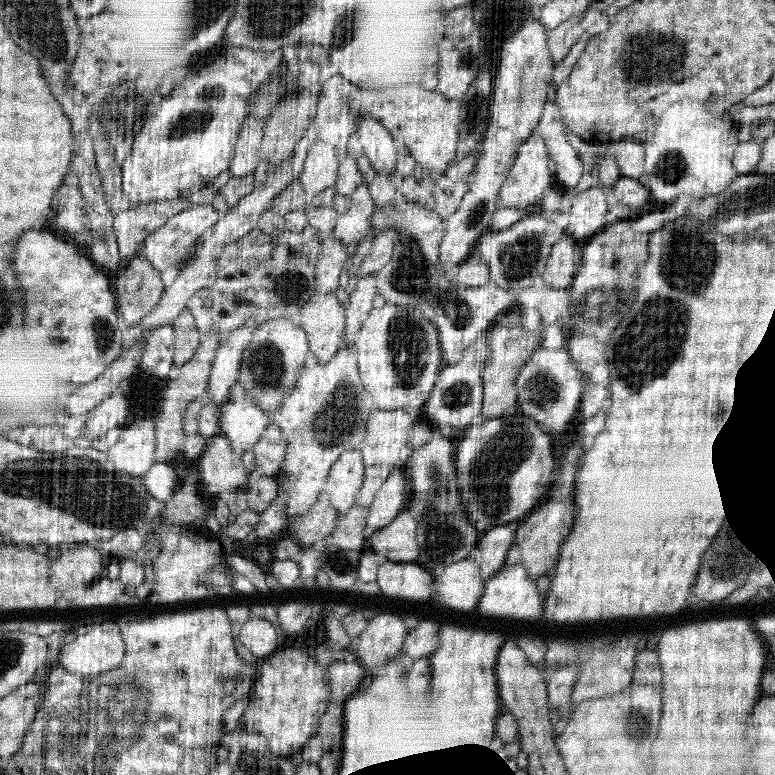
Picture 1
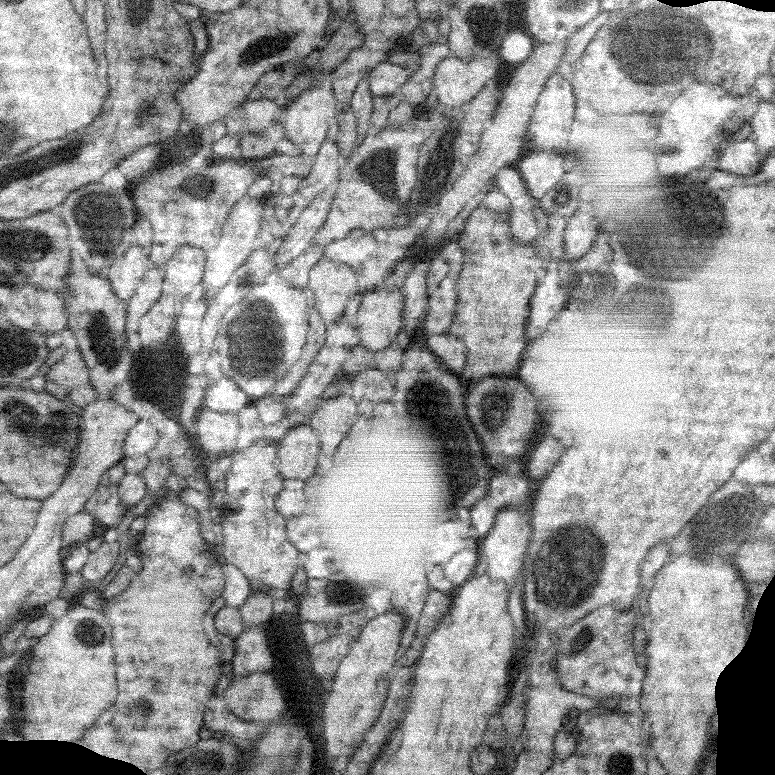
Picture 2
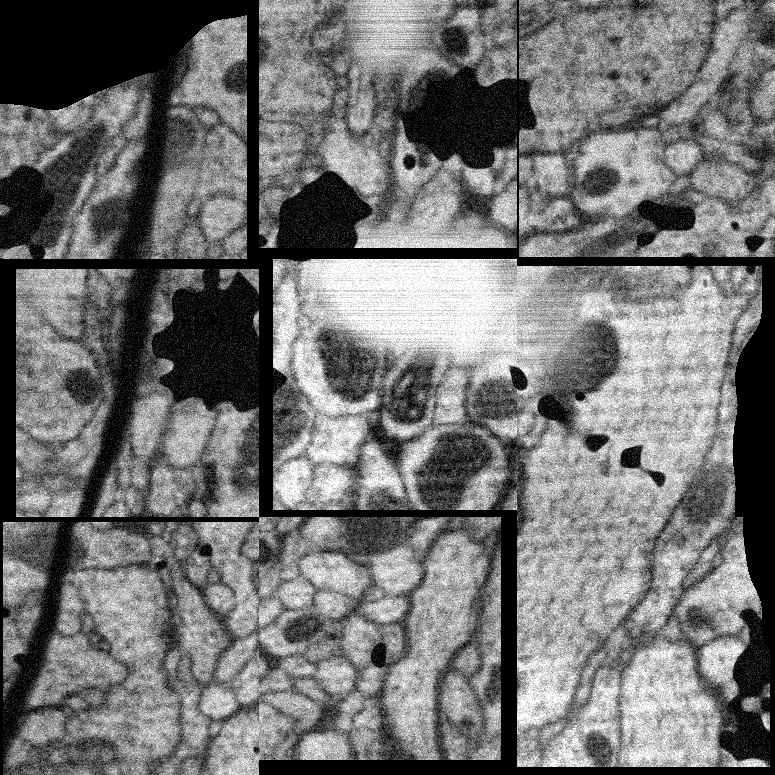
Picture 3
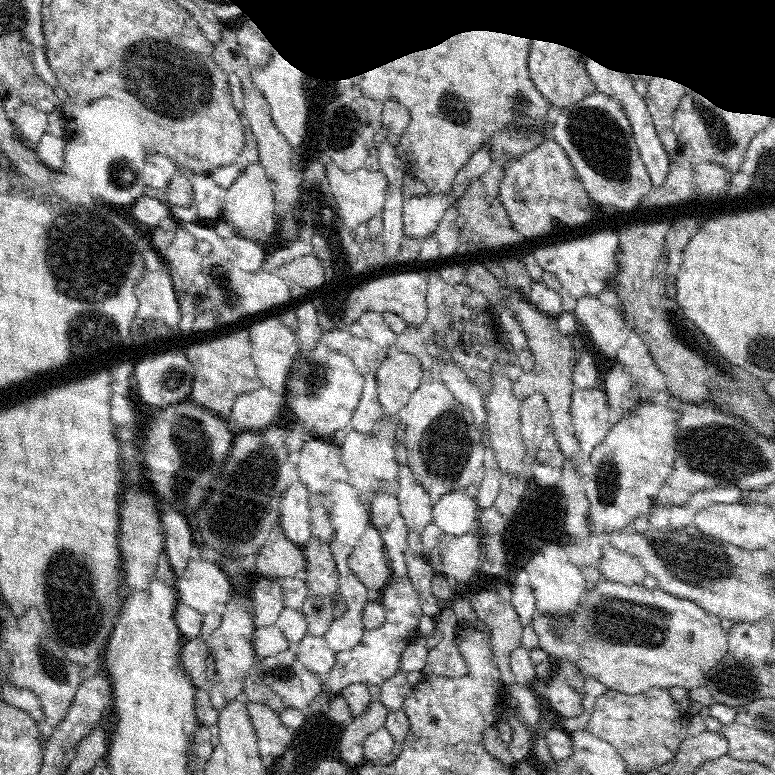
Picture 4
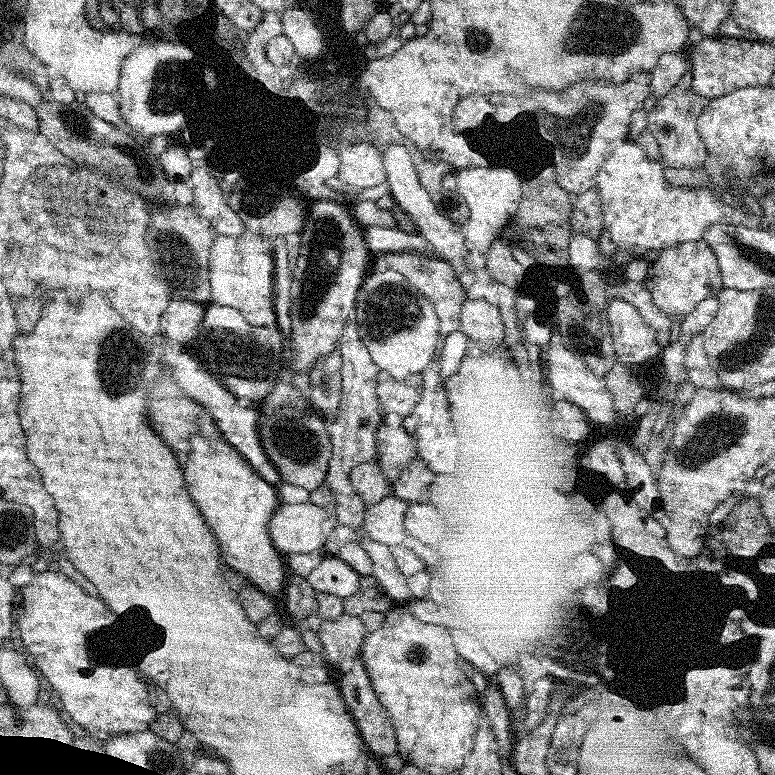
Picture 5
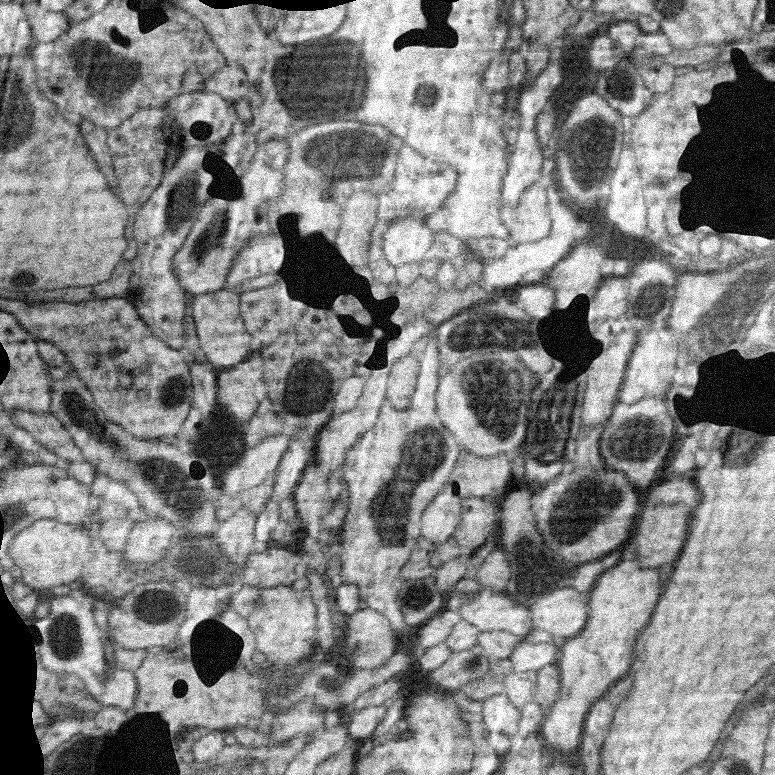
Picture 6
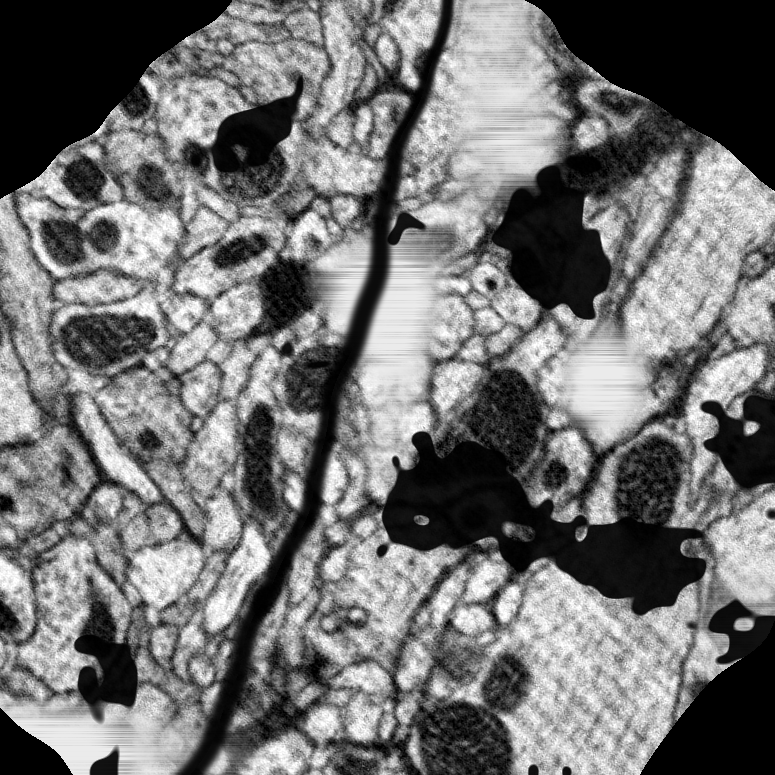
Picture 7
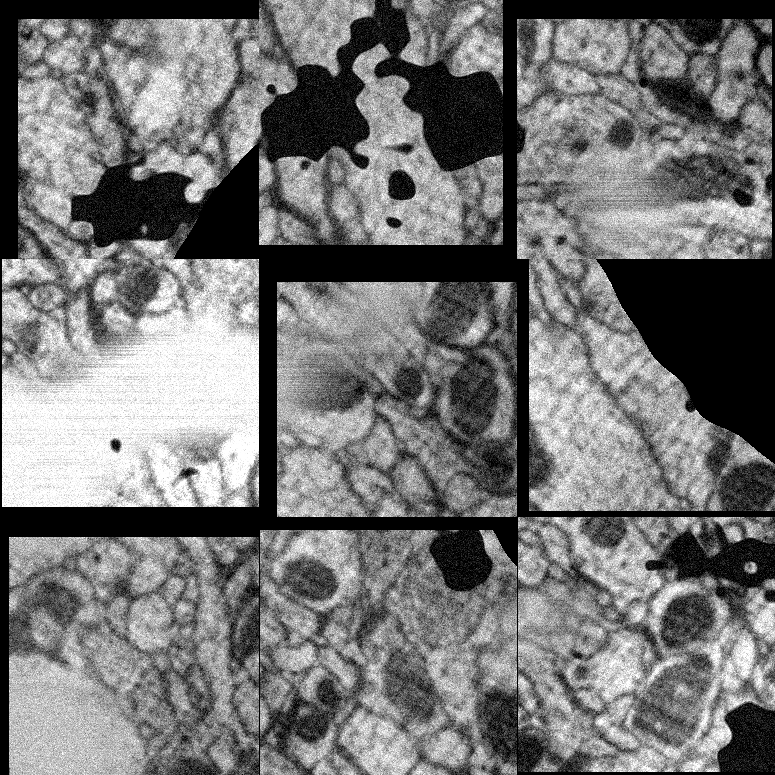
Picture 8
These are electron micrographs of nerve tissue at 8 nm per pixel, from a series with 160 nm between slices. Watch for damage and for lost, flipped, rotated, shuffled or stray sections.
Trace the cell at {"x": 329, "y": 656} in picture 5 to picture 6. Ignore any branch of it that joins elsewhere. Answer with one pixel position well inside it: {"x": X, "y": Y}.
{"x": 501, "y": 717}

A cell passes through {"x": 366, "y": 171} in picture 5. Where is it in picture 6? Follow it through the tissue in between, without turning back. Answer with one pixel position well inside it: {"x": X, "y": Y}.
{"x": 529, "y": 221}

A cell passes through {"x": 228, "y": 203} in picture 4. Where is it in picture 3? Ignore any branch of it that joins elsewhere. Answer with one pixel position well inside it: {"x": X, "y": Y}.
{"x": 437, "y": 211}

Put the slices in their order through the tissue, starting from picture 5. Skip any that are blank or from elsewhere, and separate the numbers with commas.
5, 8, 6, 3, 1, 4, 2, 7

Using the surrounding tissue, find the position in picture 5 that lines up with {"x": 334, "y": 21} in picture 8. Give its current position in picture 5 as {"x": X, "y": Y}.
{"x": 130, "y": 482}

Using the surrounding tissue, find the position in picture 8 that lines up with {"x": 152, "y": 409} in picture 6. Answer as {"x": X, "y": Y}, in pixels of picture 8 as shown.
{"x": 616, "y": 139}

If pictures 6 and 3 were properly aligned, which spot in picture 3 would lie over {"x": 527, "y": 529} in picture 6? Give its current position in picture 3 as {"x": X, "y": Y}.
{"x": 391, "y": 498}

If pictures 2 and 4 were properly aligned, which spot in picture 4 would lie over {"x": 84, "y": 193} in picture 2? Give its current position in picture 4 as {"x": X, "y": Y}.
{"x": 657, "y": 367}

